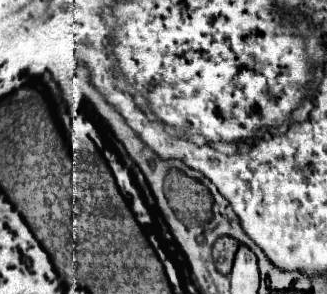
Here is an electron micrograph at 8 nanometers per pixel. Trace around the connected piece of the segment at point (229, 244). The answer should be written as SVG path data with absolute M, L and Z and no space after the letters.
M220 237L220 239L214 243L212 257L214 257L216 269L218 269L220 273L224 273L224 275L230 273L236 251L238 251L238 241L232 239L232 237Z

